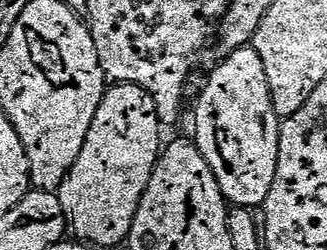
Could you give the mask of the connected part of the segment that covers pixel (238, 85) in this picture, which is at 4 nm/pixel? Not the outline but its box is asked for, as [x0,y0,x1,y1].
[193,49,281,211]

